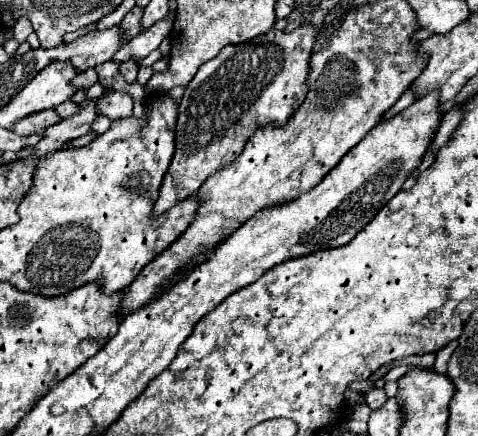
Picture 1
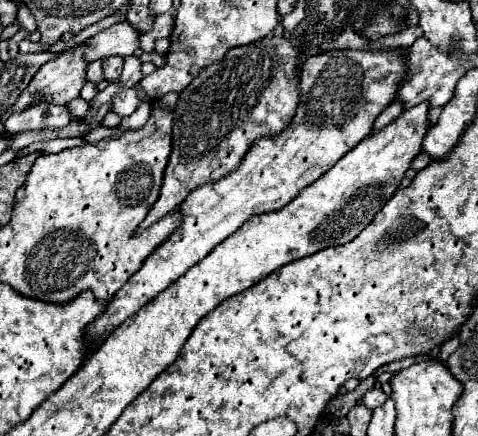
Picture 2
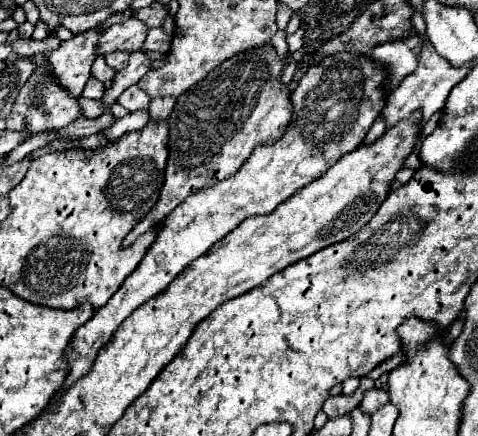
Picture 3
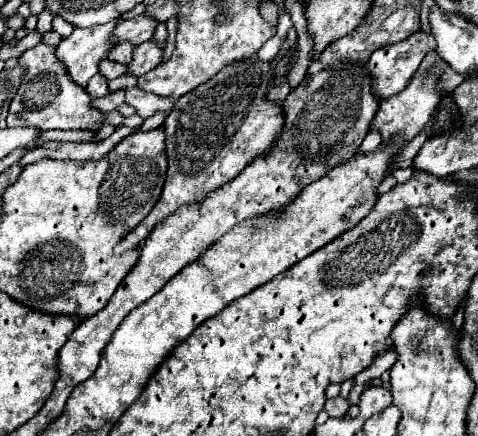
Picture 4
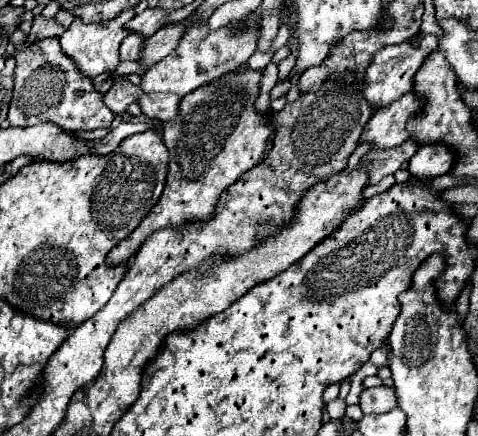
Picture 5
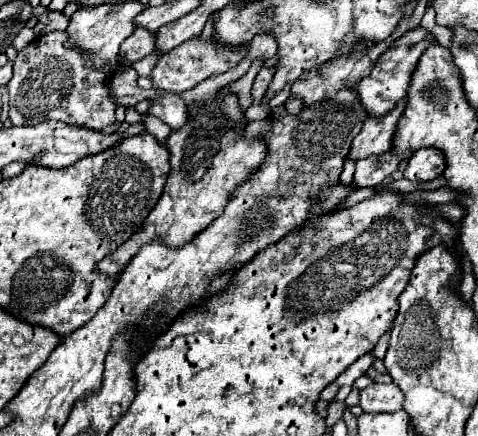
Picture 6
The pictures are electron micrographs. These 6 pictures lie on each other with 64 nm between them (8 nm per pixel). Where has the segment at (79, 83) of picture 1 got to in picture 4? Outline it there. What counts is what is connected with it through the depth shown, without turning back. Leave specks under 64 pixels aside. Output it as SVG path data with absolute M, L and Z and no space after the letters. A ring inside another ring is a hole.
M102 60L98 74L104 76L104 78L108 78L108 80L112 80L112 78L122 76L126 70L128 70L128 68L126 68L124 64L116 64L116 62L110 62L110 60Z

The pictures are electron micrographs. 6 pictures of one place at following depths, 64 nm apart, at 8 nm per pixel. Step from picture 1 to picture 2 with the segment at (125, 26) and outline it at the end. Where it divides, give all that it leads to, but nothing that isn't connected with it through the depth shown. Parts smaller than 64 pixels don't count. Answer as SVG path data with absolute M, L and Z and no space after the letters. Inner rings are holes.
M132 6L126 14L126 22L132 24L140 34L148 32L154 24L154 20L148 20L148 14L144 12L144 6Z

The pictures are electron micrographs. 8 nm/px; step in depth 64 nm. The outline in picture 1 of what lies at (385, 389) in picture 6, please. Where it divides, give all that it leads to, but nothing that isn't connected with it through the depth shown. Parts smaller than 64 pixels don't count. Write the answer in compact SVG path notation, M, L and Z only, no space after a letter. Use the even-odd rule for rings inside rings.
M374 388L374 390L366 392L366 404L368 404L372 410L378 410L386 400L388 400L388 396L386 396L386 392L384 392L384 390Z

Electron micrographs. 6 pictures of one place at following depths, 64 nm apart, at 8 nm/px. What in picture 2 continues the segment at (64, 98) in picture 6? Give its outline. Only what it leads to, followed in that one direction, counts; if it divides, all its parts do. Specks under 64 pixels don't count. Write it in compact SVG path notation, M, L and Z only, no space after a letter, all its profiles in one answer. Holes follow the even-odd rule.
M38 104L36 108L28 108L24 114L14 114L4 124L8 132L26 132L26 130L42 130L42 128L64 128L72 120L66 106L56 104Z

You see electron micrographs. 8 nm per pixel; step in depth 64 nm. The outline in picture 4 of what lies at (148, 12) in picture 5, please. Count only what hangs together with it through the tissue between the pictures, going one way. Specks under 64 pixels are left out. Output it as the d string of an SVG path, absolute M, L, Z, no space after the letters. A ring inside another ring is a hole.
M140 14L136 18L118 22L114 28L114 34L112 34L112 42L114 44L130 42L132 46L140 46L142 42L152 38L154 28L156 28L156 24L152 24L152 20L148 20L148 16Z

